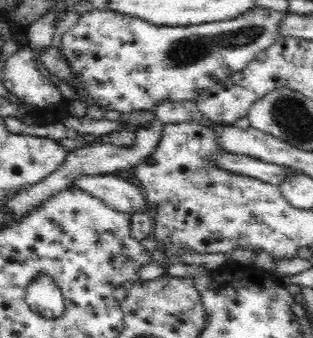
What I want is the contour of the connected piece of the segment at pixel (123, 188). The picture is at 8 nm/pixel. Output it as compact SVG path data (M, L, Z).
M117 174L81 177L74 185L119 213L127 213L130 216L133 213L146 213L152 218L151 206L142 191Z

